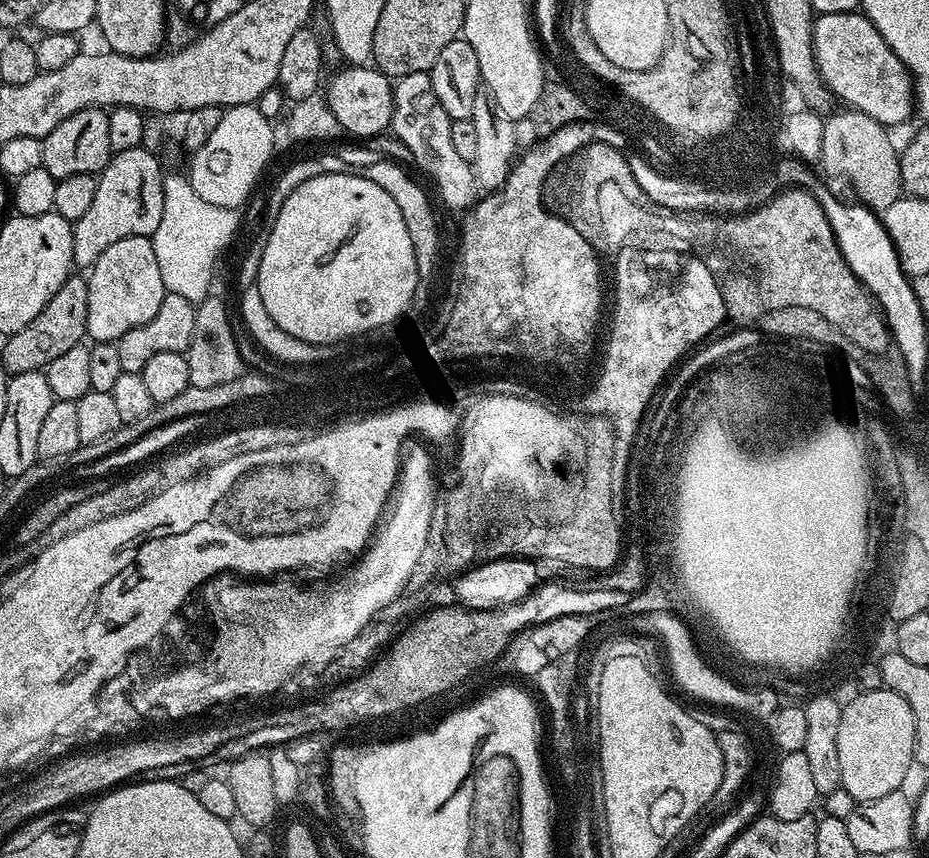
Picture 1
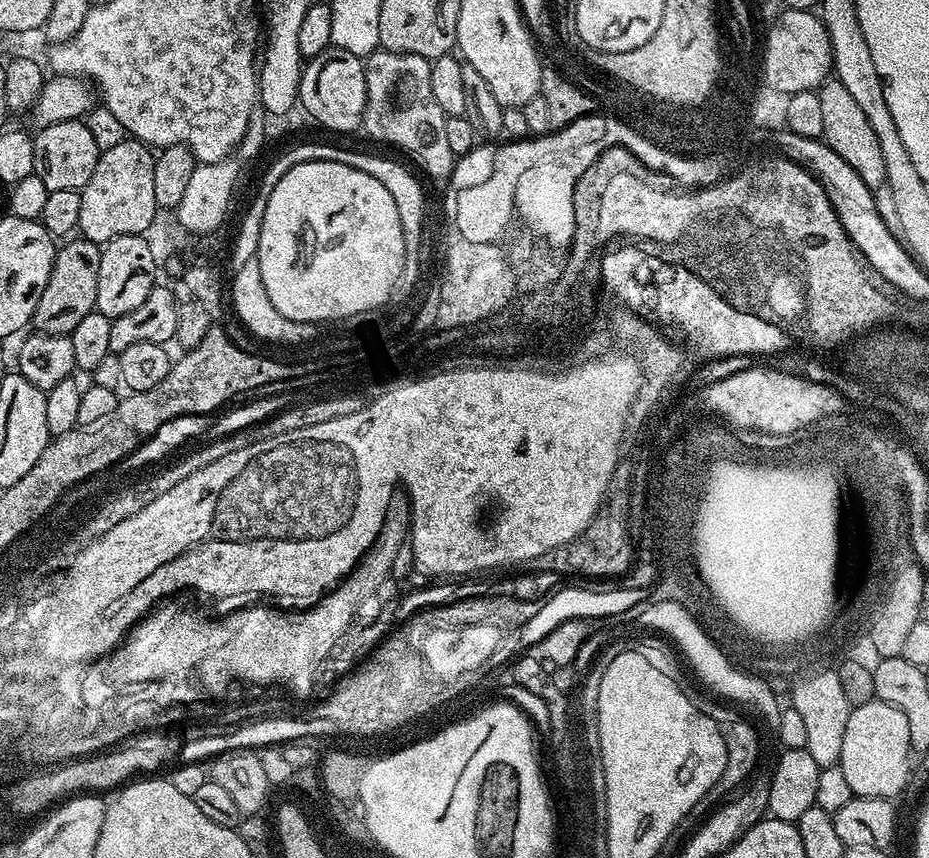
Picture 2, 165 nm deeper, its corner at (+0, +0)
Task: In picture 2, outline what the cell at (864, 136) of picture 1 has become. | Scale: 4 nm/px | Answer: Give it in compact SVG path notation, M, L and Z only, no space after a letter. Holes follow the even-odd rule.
M829 78L820 85L818 91L822 102L824 143L830 146L830 150L835 150L845 162L850 162L850 166L854 166L858 178L862 178L868 188L879 189L879 184L881 187L885 183L886 162L882 162L882 146L866 119L866 113L858 107L857 100L847 92L840 80Z

